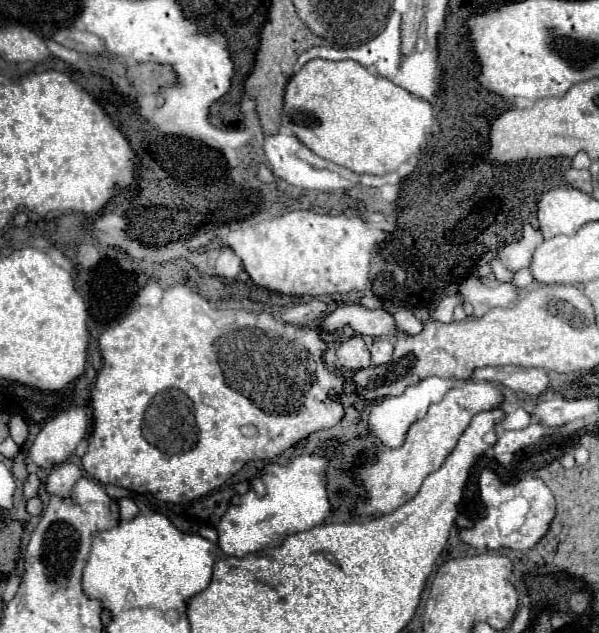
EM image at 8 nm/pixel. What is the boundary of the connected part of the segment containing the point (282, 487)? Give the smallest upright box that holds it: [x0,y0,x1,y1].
[217,454,331,556]

